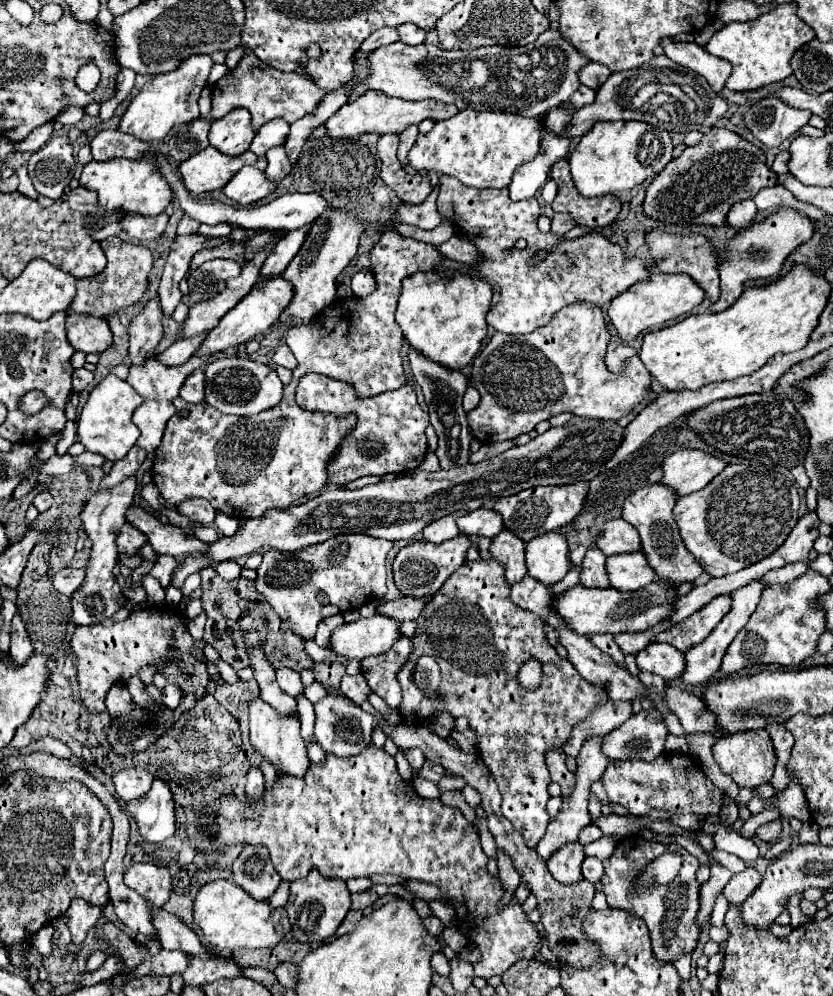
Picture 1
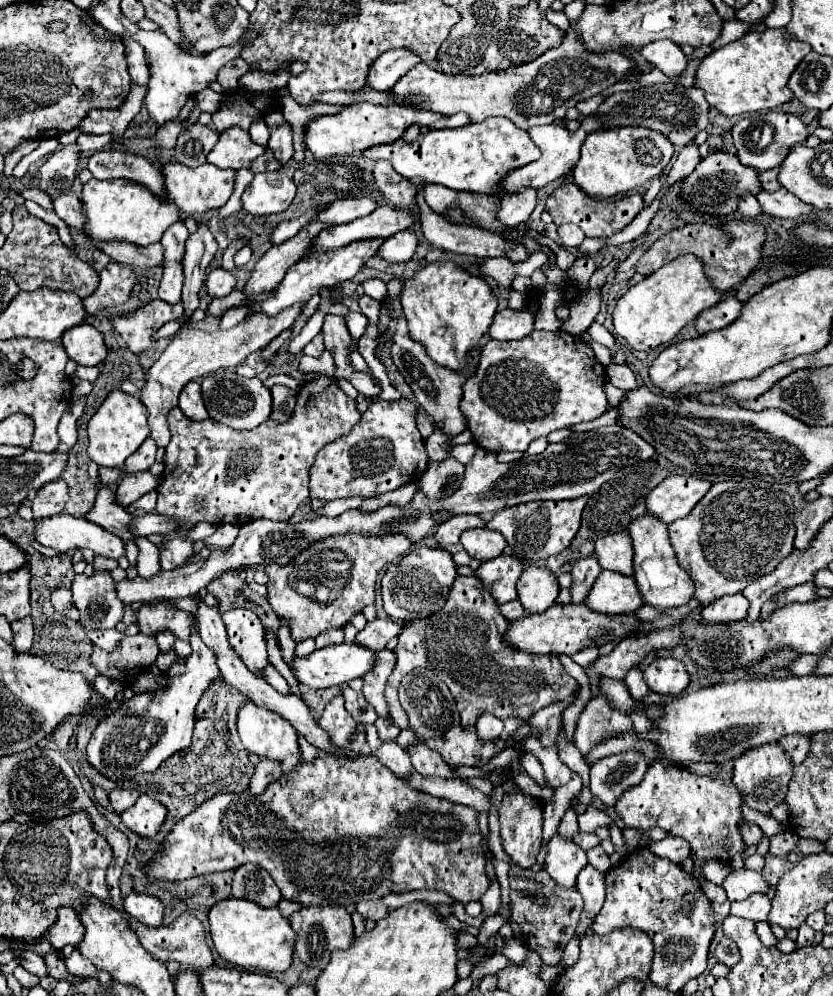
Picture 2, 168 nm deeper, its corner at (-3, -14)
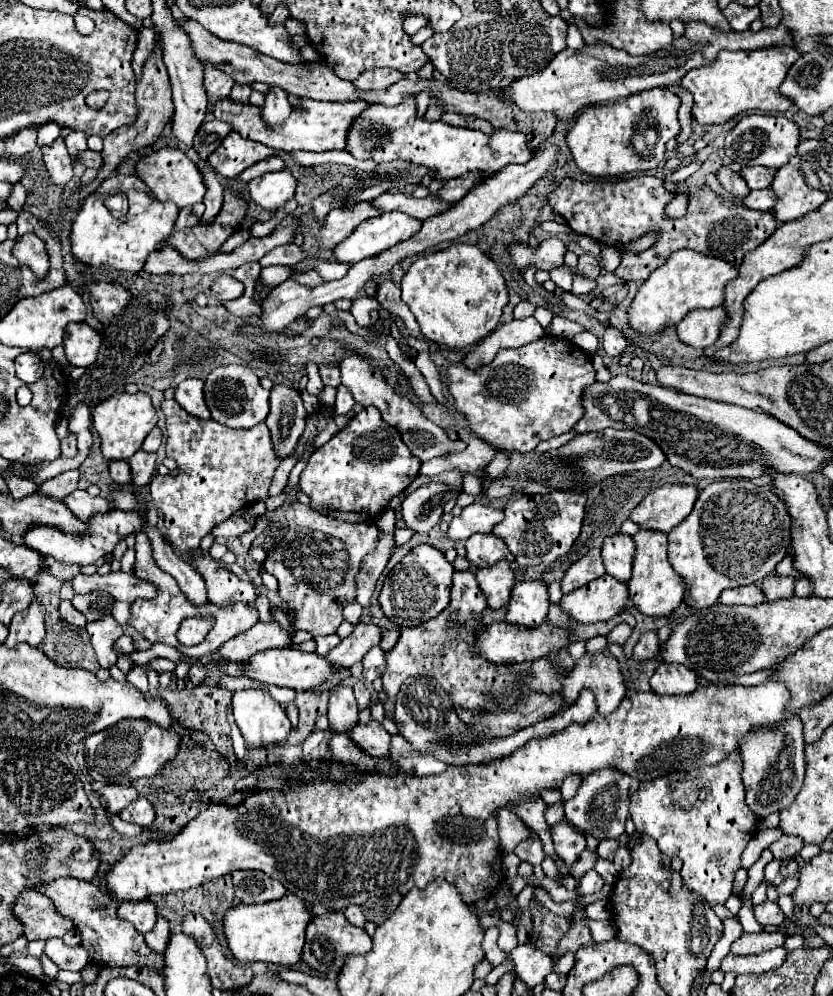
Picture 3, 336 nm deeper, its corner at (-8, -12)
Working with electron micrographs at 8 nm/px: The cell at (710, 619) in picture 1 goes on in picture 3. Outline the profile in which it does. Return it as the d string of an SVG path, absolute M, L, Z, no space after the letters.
M756 584L744 586L744 588L728 588L722 592L720 596L722 604L746 604L746 606L756 606L764 602L764 594L762 588L758 588Z

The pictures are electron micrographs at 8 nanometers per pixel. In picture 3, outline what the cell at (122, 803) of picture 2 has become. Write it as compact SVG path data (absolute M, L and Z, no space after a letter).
M108 784L98 788L98 796L104 800L104 806L108 812L118 814L124 806L128 806L132 800L138 798L138 792L134 786L124 784Z

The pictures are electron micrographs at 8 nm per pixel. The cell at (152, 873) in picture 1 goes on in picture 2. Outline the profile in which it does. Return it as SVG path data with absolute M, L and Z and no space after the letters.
M129 894L125 900L123 900L123 906L125 910L137 918L139 922L147 924L147 926L161 926L163 924L163 902L153 896L153 894Z

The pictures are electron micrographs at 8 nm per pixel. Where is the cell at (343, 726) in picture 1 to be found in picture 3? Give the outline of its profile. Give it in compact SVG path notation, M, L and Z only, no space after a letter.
M340 684L330 692L328 720L336 732L348 732L358 722L358 708L350 686Z

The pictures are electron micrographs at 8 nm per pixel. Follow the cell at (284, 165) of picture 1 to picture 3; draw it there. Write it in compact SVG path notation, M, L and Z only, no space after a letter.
M270 88L270 92L266 92L264 96L266 96L266 102L264 102L262 114L266 124L270 126L282 124L292 112L292 106L288 104L288 94L282 88Z

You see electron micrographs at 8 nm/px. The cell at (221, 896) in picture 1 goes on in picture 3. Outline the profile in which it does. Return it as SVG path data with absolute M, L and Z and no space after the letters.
M286 894L280 900L264 902L264 904L238 904L226 912L224 932L228 938L228 946L238 962L272 962L278 966L294 966L302 958L306 926L314 918L310 904L300 900L298 896Z

